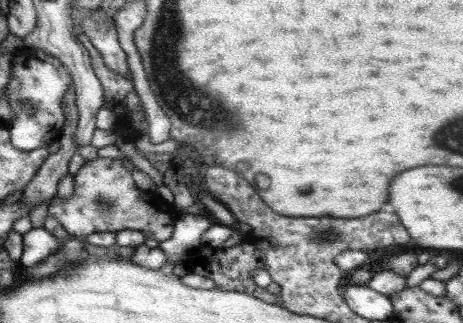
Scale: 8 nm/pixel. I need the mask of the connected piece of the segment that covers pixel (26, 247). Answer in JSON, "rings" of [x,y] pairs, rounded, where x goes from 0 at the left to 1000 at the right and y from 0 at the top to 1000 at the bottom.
{"rings":[[[91,703],[67,706],[48,728],[48,780],[37,811],[48,824],[82,817],[108,780],[121,780],[121,768],[125,768],[121,734],[114,734]]]}

